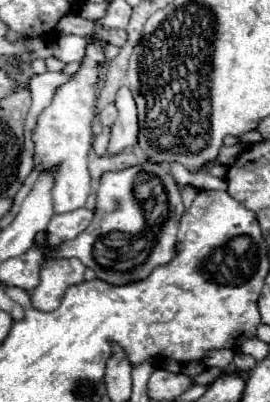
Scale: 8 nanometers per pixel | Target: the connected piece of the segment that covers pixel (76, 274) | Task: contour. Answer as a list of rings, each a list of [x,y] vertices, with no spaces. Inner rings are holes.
[[[61,258],[61,260],[43,262],[41,280],[37,288],[29,290],[33,308],[41,312],[57,310],[67,288],[83,282],[83,272],[85,272],[85,266],[77,258],[71,258],[71,260]]]

